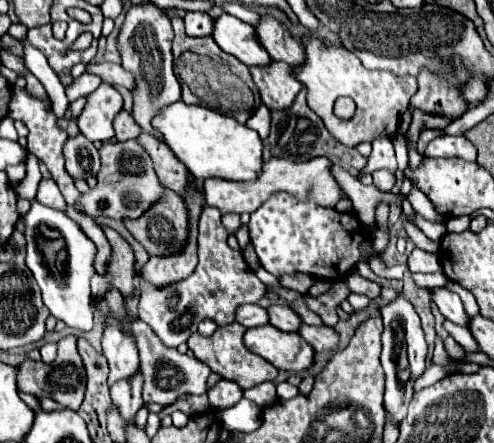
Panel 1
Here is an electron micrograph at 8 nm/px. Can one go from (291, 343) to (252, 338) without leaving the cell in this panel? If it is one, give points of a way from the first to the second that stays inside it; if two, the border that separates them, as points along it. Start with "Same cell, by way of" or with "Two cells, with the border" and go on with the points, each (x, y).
Same cell, by way of (272, 343)

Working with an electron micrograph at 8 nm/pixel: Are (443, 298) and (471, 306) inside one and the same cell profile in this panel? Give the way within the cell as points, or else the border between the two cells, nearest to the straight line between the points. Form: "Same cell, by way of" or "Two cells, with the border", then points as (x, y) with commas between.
Two cells, with the border (446, 286), (452, 293), (457, 293), (460, 296), (466, 308), (466, 313), (471, 318)

